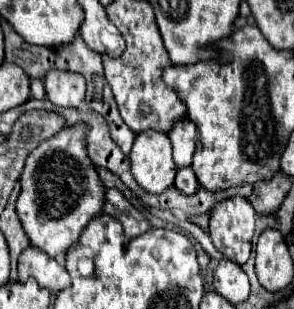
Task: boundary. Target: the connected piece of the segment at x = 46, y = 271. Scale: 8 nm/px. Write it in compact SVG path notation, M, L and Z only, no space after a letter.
M28 246L18 260L18 280L26 282L28 278L34 278L50 292L60 292L72 282L68 270L56 258L44 254L40 248L34 246Z

